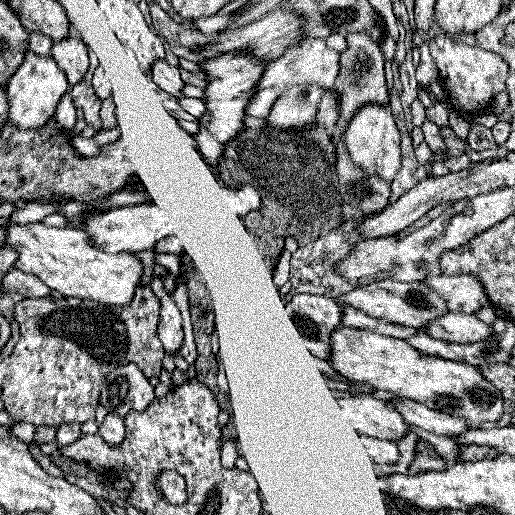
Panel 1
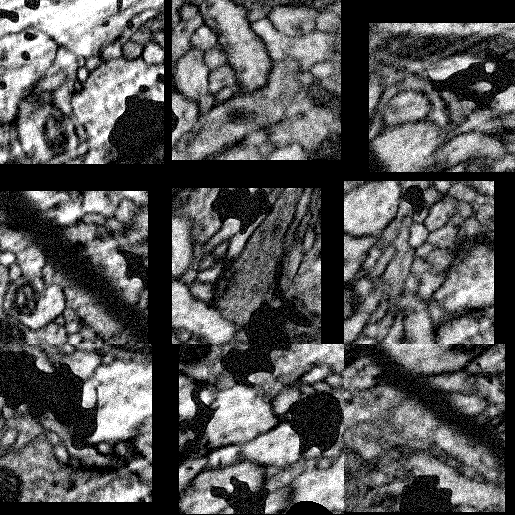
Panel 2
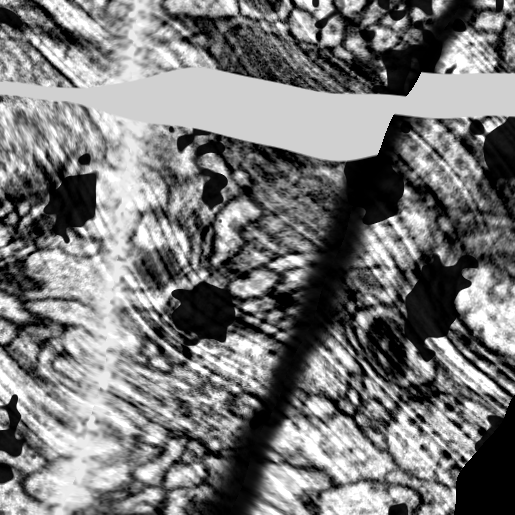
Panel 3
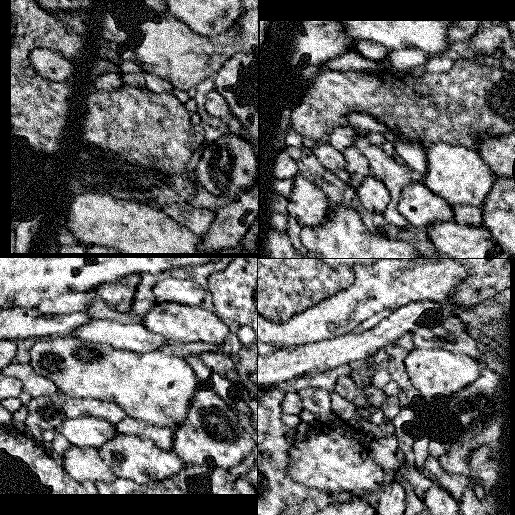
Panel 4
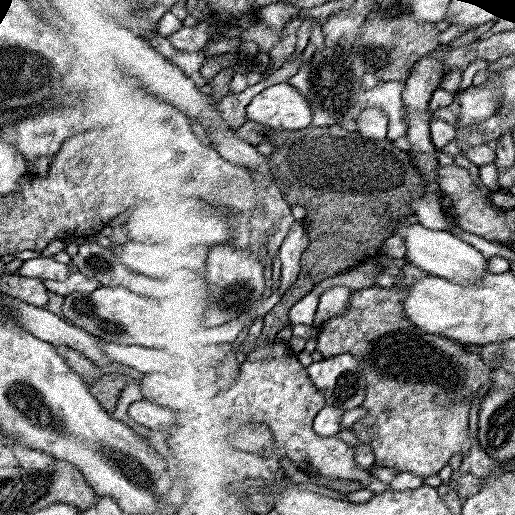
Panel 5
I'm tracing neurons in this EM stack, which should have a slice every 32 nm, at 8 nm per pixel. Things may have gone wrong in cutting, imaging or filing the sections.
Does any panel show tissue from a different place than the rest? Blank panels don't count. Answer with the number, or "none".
none

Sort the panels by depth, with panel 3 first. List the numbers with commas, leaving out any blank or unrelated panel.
3, 5, 4, 1, 2

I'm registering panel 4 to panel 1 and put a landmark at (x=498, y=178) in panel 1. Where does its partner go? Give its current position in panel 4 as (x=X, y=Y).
(x=296, y=356)

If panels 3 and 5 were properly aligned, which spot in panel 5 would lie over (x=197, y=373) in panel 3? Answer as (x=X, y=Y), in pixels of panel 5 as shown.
(x=234, y=400)

